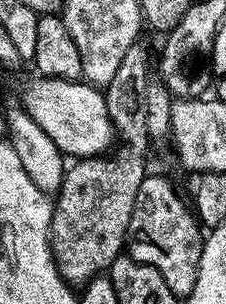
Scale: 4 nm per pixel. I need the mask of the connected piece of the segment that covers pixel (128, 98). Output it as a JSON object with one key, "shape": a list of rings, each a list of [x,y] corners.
{"shape":[[[137,44],[128,49],[120,68],[116,69],[110,83],[104,88],[108,119],[114,126],[114,133],[119,145],[113,151],[114,157],[99,156],[97,158],[79,158],[65,171],[62,186],[59,187],[56,197],[53,199],[54,211],[52,212],[52,224],[50,225],[50,247],[56,268],[60,276],[70,286],[81,288],[93,278],[107,273],[112,263],[123,253],[128,222],[131,219],[132,207],[136,200],[137,192],[140,192],[140,184],[148,177],[146,170],[146,150],[150,146],[148,136],[148,119],[144,113],[144,88],[146,82],[152,77],[152,58],[150,54]]]}

